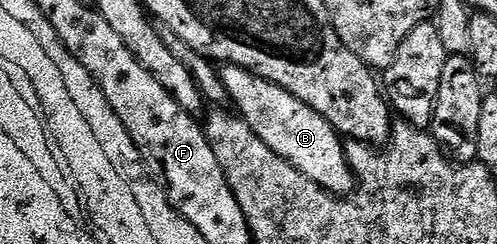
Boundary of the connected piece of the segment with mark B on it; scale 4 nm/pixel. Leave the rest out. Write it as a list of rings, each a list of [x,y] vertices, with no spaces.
[[[225,64],[220,69],[220,78],[228,92],[228,100],[234,106],[235,112],[243,117],[254,135],[270,147],[286,163],[290,163],[306,179],[318,183],[326,192],[333,195],[348,195],[354,189],[354,174],[348,166],[348,156],[344,154],[345,142],[341,134],[336,132],[314,107],[302,103],[290,91],[262,79],[251,73],[249,69],[243,69],[237,65]]]

